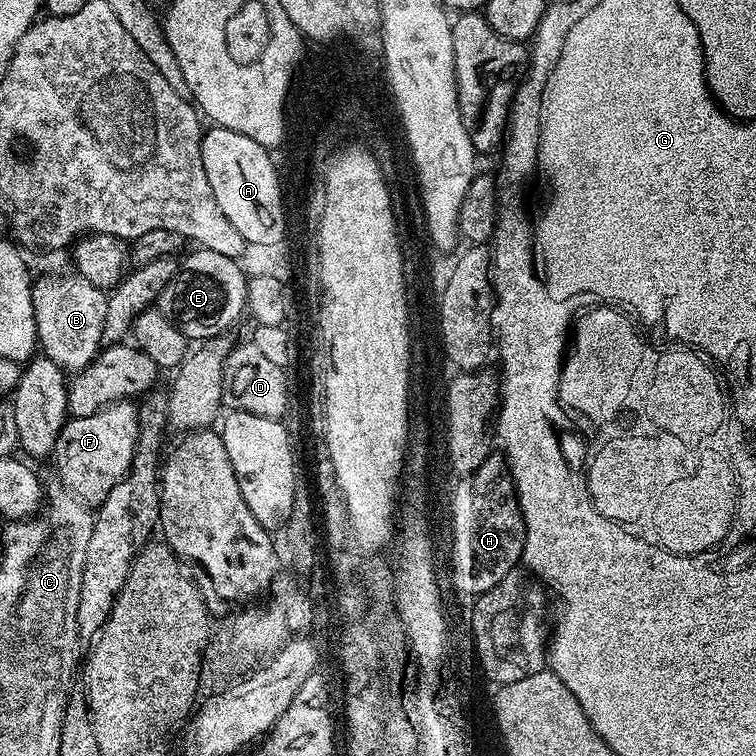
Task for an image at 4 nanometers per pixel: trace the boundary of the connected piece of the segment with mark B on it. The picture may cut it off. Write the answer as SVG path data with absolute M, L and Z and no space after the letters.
M44 276L33 281L33 306L41 353L66 372L85 368L99 355L106 322L107 293L84 276Z

